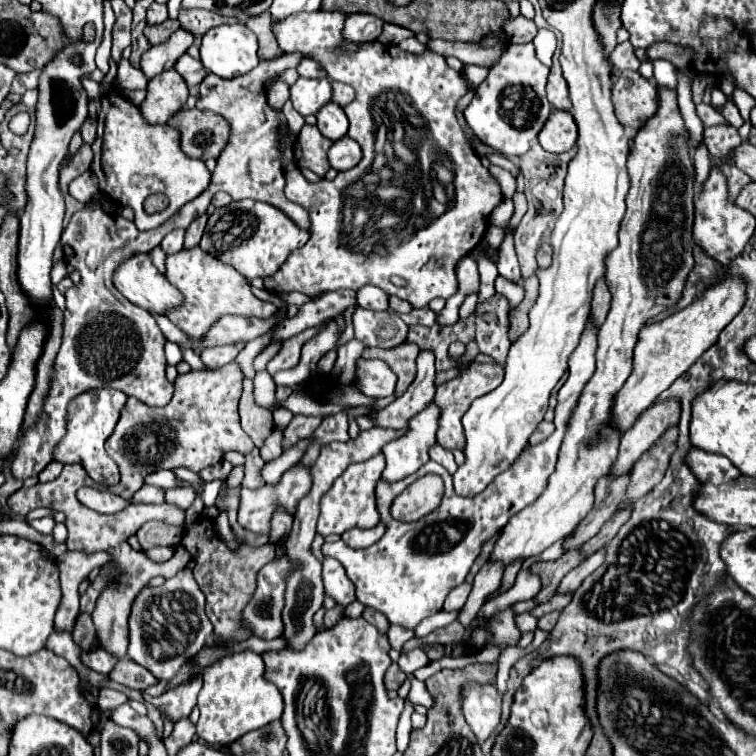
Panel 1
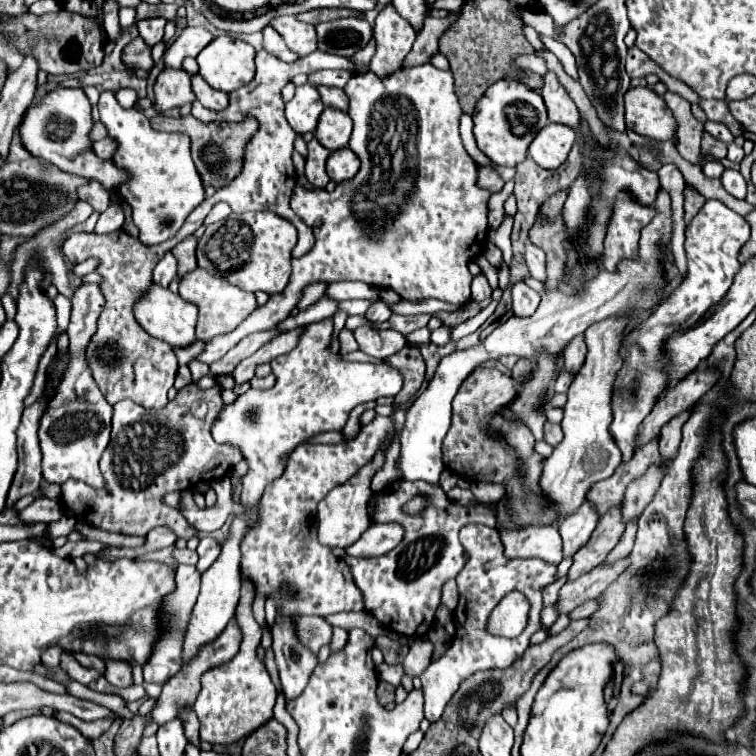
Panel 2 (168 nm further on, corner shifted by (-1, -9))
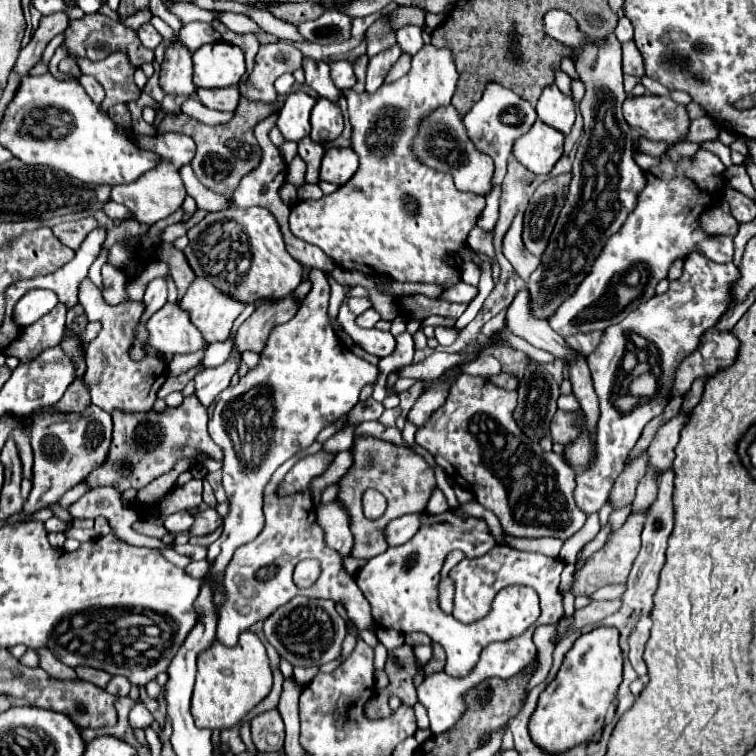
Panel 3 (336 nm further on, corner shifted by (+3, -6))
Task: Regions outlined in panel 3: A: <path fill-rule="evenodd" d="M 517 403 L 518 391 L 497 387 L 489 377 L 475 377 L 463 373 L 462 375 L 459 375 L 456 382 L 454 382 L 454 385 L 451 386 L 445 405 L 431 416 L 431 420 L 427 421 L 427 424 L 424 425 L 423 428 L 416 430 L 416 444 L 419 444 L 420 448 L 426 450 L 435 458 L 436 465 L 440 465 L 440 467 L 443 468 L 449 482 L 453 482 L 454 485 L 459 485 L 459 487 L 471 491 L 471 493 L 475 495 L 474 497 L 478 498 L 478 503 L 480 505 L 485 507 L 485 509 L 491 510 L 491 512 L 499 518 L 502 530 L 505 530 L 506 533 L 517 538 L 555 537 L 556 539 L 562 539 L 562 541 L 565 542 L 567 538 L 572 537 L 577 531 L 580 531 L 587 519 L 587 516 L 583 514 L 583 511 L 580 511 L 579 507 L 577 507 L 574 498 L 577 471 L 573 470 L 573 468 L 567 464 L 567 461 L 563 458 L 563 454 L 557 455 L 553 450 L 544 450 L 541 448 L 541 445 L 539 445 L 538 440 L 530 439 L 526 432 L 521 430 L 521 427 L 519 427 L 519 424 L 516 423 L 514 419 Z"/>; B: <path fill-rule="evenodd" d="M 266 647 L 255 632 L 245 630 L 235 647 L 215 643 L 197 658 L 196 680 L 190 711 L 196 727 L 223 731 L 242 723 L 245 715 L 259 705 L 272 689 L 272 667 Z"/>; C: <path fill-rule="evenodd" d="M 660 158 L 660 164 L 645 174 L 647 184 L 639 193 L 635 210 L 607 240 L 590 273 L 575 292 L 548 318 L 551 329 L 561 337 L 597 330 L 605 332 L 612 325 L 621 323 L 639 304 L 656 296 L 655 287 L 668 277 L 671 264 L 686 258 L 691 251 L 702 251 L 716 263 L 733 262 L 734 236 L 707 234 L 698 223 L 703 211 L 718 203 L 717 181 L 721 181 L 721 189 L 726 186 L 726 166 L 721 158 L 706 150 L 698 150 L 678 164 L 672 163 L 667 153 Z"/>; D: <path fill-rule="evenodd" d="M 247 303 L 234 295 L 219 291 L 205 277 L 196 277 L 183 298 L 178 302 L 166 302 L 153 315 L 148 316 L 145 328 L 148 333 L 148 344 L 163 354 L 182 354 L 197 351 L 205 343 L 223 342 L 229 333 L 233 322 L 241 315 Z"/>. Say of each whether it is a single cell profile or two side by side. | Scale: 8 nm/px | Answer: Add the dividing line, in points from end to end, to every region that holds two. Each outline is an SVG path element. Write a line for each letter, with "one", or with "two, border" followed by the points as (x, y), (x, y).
A: one
B: one
C: one
D: two, border (179, 301), (178, 304), (188, 314), (190, 322), (206, 341)

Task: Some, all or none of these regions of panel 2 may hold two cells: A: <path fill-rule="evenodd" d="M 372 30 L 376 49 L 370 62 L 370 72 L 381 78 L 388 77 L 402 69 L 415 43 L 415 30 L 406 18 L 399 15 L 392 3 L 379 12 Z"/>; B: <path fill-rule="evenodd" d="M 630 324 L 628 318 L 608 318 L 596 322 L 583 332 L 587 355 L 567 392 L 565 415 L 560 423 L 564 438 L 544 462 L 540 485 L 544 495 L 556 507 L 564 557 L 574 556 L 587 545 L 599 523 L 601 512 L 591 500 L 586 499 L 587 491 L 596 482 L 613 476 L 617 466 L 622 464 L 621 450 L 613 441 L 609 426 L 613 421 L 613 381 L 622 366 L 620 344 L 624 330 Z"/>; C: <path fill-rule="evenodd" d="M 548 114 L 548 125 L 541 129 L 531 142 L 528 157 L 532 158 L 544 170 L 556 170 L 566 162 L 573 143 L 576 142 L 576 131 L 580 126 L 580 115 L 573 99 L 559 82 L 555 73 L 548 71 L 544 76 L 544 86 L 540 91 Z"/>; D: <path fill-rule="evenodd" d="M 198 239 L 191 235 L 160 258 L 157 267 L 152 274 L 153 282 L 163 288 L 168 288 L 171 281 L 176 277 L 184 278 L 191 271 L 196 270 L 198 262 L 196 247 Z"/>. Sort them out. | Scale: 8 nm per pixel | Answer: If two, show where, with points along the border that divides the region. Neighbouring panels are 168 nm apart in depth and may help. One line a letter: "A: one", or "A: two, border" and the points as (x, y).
A: one
B: two, border (585, 498), (569, 516), (559, 522)
C: two, border (548, 123), (562, 123), (575, 131)
D: two, border (170, 251), (176, 259), (177, 276)

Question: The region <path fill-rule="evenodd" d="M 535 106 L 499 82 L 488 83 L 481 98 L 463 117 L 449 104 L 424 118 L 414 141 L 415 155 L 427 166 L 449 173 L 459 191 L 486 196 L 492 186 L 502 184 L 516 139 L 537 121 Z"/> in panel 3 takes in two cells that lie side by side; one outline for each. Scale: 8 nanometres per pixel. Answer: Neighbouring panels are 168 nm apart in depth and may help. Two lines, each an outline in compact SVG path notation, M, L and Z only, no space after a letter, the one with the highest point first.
M491 82L483 90L482 96L472 109L462 117L467 136L476 150L491 157L494 162L494 179L492 186L502 184L508 168L508 160L512 157L516 139L525 135L537 121L535 103L520 97L517 92L503 87L499 82Z
M453 104L433 111L419 124L417 138L414 141L414 152L427 166L438 171L447 172L454 179L459 191L486 196L491 192L494 179L494 162L491 157L476 150L467 136L462 117Z

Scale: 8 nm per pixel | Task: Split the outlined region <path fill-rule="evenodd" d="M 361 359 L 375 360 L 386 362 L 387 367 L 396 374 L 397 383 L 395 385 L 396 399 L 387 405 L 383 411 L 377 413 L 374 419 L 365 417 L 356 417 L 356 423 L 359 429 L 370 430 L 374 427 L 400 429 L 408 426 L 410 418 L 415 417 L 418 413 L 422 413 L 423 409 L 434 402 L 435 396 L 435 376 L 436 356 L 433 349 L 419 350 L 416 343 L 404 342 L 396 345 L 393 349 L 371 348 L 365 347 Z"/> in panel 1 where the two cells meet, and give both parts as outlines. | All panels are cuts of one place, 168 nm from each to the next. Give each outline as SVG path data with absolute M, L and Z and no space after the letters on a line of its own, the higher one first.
M404 342L393 349L365 347L361 359L386 362L387 367L396 374L396 397L402 396L417 373L419 346L416 343Z
M433 349L419 350L417 358L417 373L414 382L410 384L406 392L396 397L383 411L377 413L374 419L356 417L359 429L370 430L374 427L400 429L408 426L410 418L422 413L423 409L434 402L436 356Z

